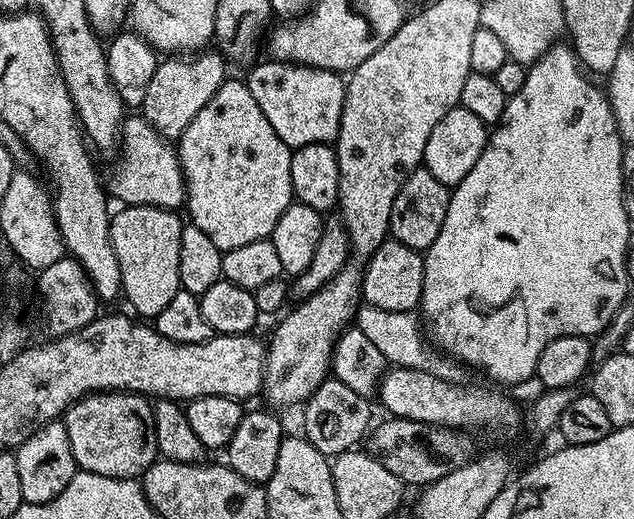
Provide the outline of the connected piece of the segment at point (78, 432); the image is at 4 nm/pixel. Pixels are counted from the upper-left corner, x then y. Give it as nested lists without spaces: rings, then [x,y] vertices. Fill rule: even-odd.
[[[128,390],[95,392],[78,400],[63,416],[78,469],[122,478],[144,474],[159,456],[153,407],[144,395]]]

